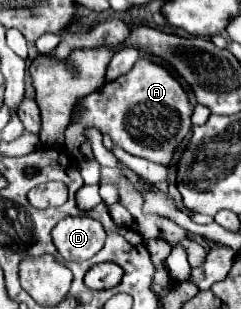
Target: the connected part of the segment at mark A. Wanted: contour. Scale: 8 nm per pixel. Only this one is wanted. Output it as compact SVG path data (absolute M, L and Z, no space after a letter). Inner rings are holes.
M141 56L129 74L107 82L97 92L89 94L83 100L83 106L83 116L65 130L65 148L71 152L87 140L87 128L97 128L101 134L109 134L125 152L167 166L173 162L173 150L181 144L185 146L191 134L189 118L193 106L189 104L185 90L167 68L155 64L147 56Z

